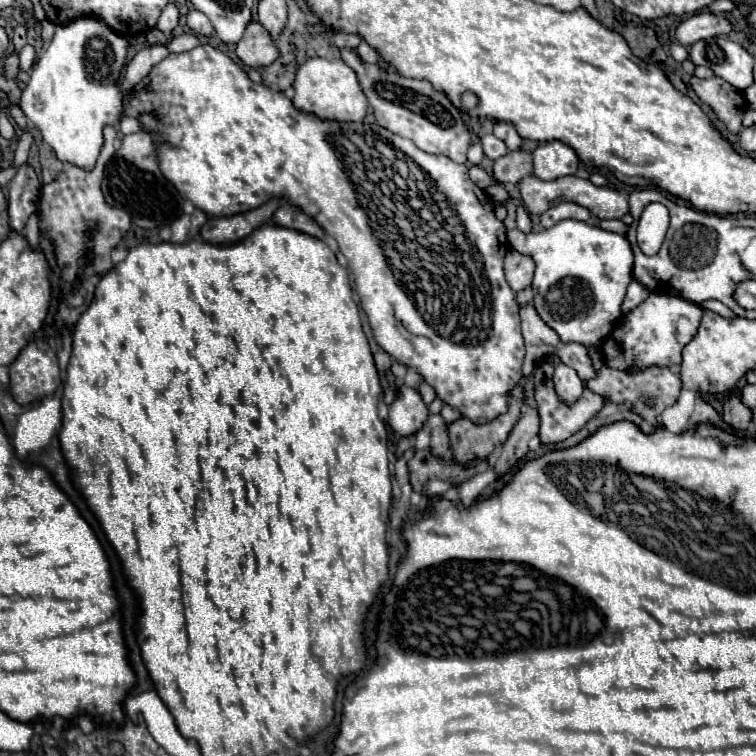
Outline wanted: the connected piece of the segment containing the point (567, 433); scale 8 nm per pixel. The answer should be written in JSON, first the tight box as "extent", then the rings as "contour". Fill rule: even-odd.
{"extent":[534,366,604,444],"contour":[[[540,366],[534,370],[534,380],[536,380],[536,406],[538,406],[538,414],[540,414],[540,442],[542,444],[564,442],[566,438],[576,434],[590,418],[594,418],[600,412],[600,408],[604,406],[604,398],[594,394],[594,392],[590,392],[588,388],[584,388],[582,398],[576,404],[566,406],[564,402],[560,402],[556,398],[552,378],[544,370],[540,370]]]}

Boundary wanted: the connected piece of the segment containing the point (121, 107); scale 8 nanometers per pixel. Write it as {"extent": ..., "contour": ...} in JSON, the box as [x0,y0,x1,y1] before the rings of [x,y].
{"extent":[20,18,130,172],"contour":[[[78,18],[66,26],[58,26],[50,46],[34,62],[30,82],[26,84],[20,98],[20,108],[26,118],[42,132],[44,142],[50,144],[58,160],[70,162],[88,172],[94,168],[98,154],[104,146],[104,128],[120,124],[130,104],[128,94],[120,86],[128,44],[130,42],[124,36],[112,32],[102,20]]]}

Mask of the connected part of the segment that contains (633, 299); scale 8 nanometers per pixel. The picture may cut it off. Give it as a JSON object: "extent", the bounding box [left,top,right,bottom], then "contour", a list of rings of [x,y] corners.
{"extent":[622,280,650,316],"contour":[[[632,280],[630,286],[628,286],[628,292],[626,292],[626,298],[624,298],[624,302],[622,302],[622,314],[624,314],[624,316],[630,314],[630,312],[632,312],[640,302],[644,302],[648,296],[650,296],[650,290],[644,288],[640,282]]]}

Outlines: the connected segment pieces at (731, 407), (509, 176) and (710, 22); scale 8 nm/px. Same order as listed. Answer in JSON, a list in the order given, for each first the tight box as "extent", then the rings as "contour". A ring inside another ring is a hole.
[{"extent":[722,398,752,430],"contour":[[[730,398],[726,404],[724,404],[724,414],[722,414],[722,420],[734,428],[734,430],[746,430],[750,420],[752,420],[752,412],[740,402],[740,398]]]},{"extent":[492,150,532,184],"contour":[[[516,150],[516,152],[508,152],[506,156],[494,162],[492,176],[502,184],[516,184],[530,174],[532,174],[532,156],[528,152]]]},{"extent":[676,12,730,46],"contour":[[[698,12],[698,14],[692,14],[692,16],[684,18],[676,26],[676,40],[682,46],[690,46],[698,40],[712,38],[712,36],[726,34],[726,32],[730,32],[730,22],[728,20],[724,20],[722,16],[716,16],[712,12]]]}]

